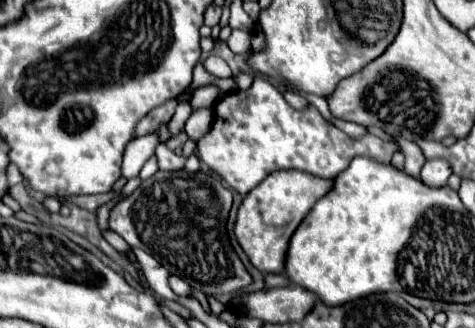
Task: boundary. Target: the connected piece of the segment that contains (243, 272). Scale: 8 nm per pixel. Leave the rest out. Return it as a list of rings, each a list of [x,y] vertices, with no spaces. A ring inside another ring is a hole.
[[[186,170],[178,172],[158,172],[156,176],[142,182],[140,188],[132,192],[124,202],[118,202],[110,212],[110,228],[118,232],[128,246],[142,248],[144,252],[152,254],[162,266],[168,268],[170,274],[182,276],[194,288],[202,290],[204,294],[234,294],[240,292],[244,286],[252,282],[248,270],[232,250],[226,234],[226,220],[232,206],[232,192],[214,176],[196,172],[188,174]]]

